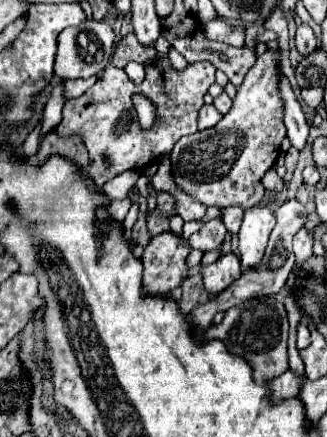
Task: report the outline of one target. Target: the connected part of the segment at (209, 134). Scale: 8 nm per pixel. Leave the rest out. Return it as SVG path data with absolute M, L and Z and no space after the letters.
M268 49L264 55L258 55L238 87L232 109L218 121L218 125L186 135L174 145L170 153L172 177L186 195L202 205L250 209L264 199L266 191L260 183L262 173L274 167L286 137L282 101L278 97L278 63L278 51Z

